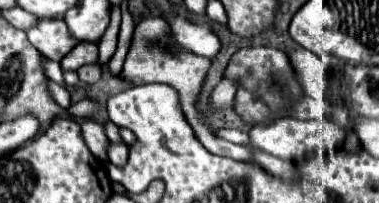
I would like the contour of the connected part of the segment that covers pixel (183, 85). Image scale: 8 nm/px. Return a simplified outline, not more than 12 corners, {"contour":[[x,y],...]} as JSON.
{"contour":[[144,19],[120,77],[166,83],[196,139],[214,155],[254,161],[248,147],[216,135],[198,111],[212,61],[160,49],[168,27]]}

